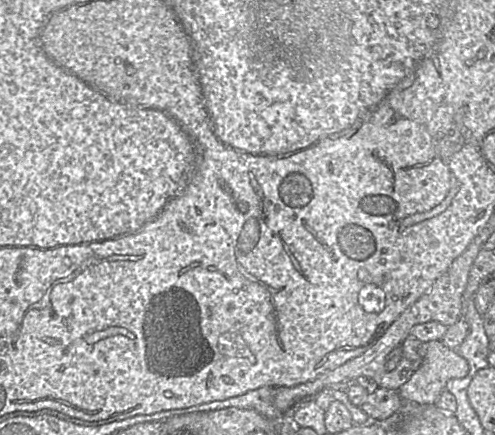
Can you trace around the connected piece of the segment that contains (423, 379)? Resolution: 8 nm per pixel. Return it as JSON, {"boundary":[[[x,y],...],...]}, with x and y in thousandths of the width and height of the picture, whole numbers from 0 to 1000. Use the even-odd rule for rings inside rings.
{"boundary":[[[891,782],[861,786],[863,807],[848,844],[804,897],[810,915],[822,929],[875,931],[901,890],[903,876],[917,869],[937,869],[947,857],[947,837],[929,818],[921,802],[909,802]]]}

